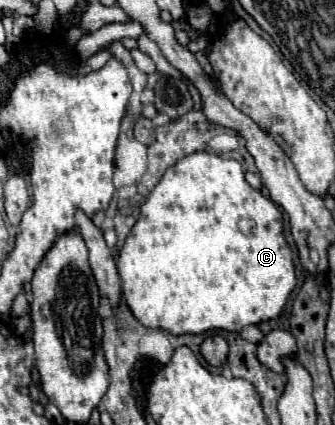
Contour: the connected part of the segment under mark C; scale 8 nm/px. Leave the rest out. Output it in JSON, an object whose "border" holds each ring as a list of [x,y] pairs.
{"border":[[[195,152],[183,160],[179,160],[175,166],[167,168],[161,182],[153,188],[153,192],[147,196],[145,204],[141,206],[141,216],[135,222],[129,238],[125,240],[125,246],[121,248],[121,254],[117,256],[117,270],[123,282],[123,296],[127,306],[131,308],[133,316],[147,328],[161,328],[171,334],[203,334],[207,330],[229,330],[229,332],[241,332],[245,326],[259,324],[271,318],[277,318],[293,292],[297,284],[295,276],[295,260],[293,250],[285,238],[285,226],[283,226],[283,214],[277,208],[275,202],[267,200],[259,190],[253,190],[245,180],[243,166],[233,158],[221,158],[211,152]]]}

